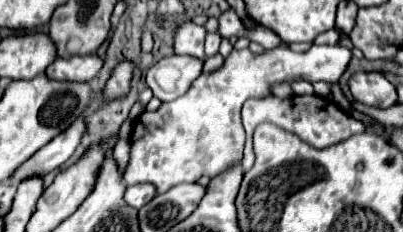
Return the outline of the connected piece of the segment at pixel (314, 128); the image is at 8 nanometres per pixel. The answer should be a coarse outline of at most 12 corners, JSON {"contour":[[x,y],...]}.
{"contour":[[265,96],[241,110],[243,168],[255,162],[253,130],[271,122],[313,148],[365,132],[329,98]]}

